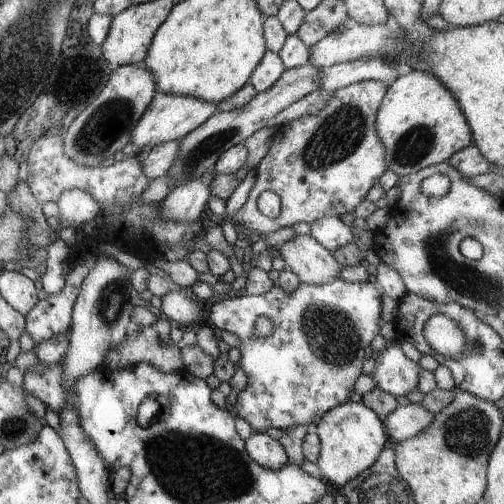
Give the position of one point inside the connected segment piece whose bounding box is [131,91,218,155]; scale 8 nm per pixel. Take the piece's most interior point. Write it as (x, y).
(169, 117)

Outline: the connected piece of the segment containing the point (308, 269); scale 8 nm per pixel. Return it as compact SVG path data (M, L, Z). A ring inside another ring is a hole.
M296 235L278 247L276 252L285 263L285 267L305 284L330 283L338 277L341 270L333 254L311 235Z

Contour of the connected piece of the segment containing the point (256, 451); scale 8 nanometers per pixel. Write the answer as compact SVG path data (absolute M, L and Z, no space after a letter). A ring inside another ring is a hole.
M266 433L252 434L245 441L245 450L255 464L272 471L283 468L289 462L279 441L270 438Z

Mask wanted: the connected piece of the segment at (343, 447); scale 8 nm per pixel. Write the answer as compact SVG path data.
M344 402L328 410L317 423L321 445L318 461L323 478L330 484L345 486L352 478L366 471L391 442L380 418L363 403Z

